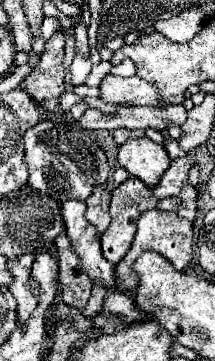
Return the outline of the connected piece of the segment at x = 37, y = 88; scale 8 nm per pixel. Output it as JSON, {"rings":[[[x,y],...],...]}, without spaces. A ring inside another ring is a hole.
{"rings":[[[54,34],[46,42],[40,64],[24,78],[28,94],[48,112],[58,112],[58,98],[64,92],[62,58],[64,58],[64,34]]]}

